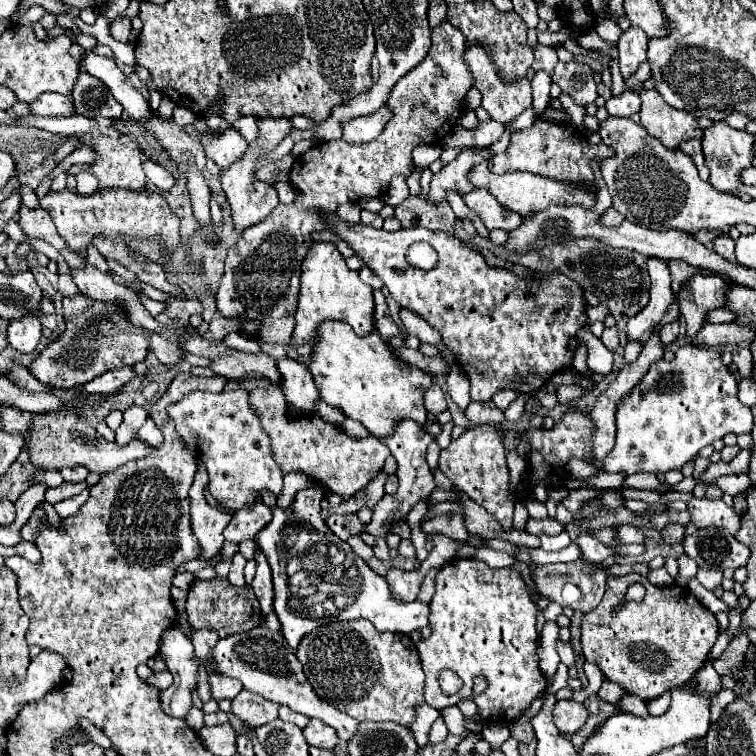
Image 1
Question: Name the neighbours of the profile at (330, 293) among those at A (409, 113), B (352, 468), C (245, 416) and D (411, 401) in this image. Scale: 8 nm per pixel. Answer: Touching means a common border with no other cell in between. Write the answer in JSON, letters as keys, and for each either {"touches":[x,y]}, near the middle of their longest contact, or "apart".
{"A":{"touches":[298,291]},"B":"apart","C":"apart","D":{"touches":[344,322]}}

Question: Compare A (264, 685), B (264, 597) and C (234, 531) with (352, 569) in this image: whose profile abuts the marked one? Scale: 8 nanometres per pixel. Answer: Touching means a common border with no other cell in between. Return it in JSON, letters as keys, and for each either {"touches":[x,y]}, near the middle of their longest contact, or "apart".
{"A":{"touches":[286,640]},"B":{"touches":[271,576]},"C":{"touches":[266,525]}}

